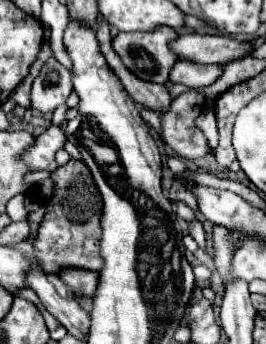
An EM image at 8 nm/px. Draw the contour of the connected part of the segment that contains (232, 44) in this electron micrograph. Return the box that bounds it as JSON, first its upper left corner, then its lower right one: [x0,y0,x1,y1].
[170,34,248,64]

